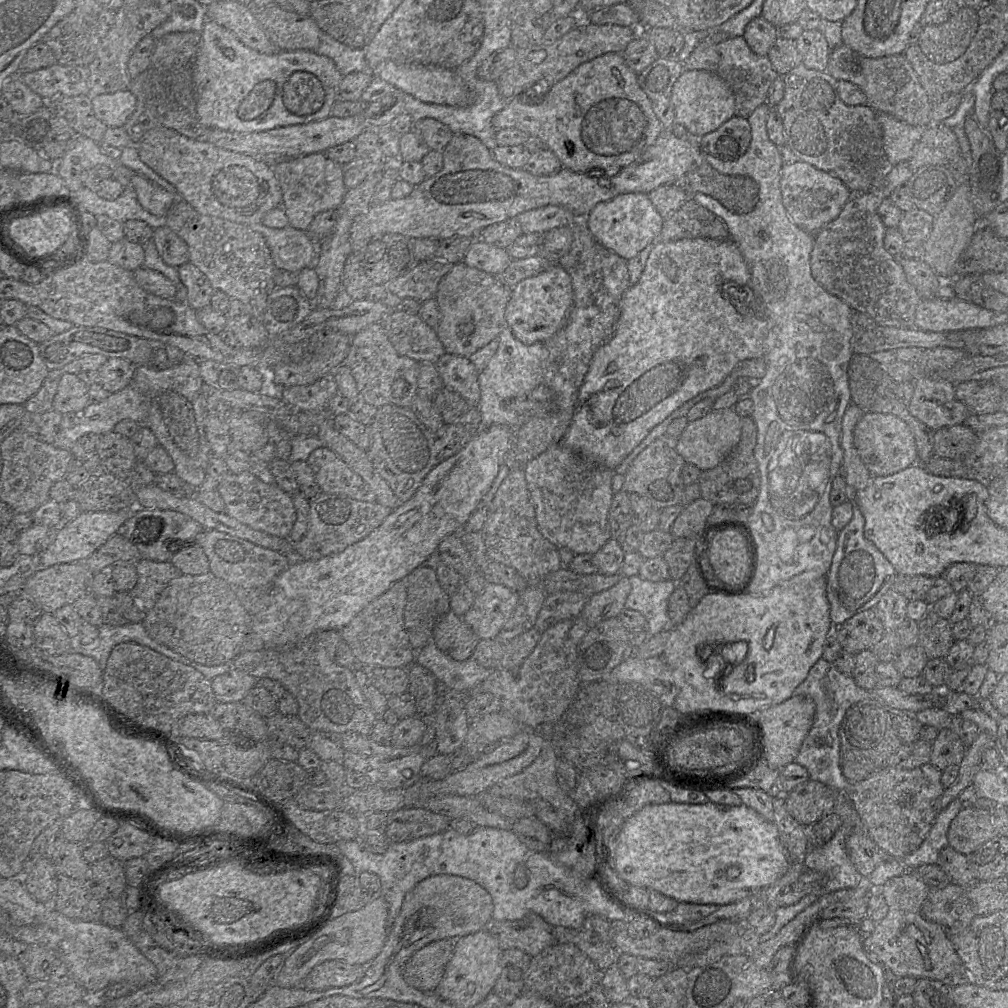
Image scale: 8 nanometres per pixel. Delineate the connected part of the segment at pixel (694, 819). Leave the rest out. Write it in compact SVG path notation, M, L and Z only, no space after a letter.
M668 802L650 804L623 824L614 842L614 866L619 876L635 887L644 887L674 898L677 902L726 905L757 895L775 882L787 868L787 859L774 822L752 808Z

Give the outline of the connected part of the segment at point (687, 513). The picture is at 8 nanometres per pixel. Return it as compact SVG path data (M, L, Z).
M700 497L688 504L677 517L670 532L675 538L697 537L710 523L714 504Z

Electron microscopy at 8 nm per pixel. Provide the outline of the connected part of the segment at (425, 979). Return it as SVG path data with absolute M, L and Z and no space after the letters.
M454 940L434 941L416 951L403 968L407 984L423 992L434 992L453 954Z

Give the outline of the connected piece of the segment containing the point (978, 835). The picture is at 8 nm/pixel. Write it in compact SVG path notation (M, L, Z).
M978 806L963 808L948 829L949 846L964 855L997 836L991 810Z

